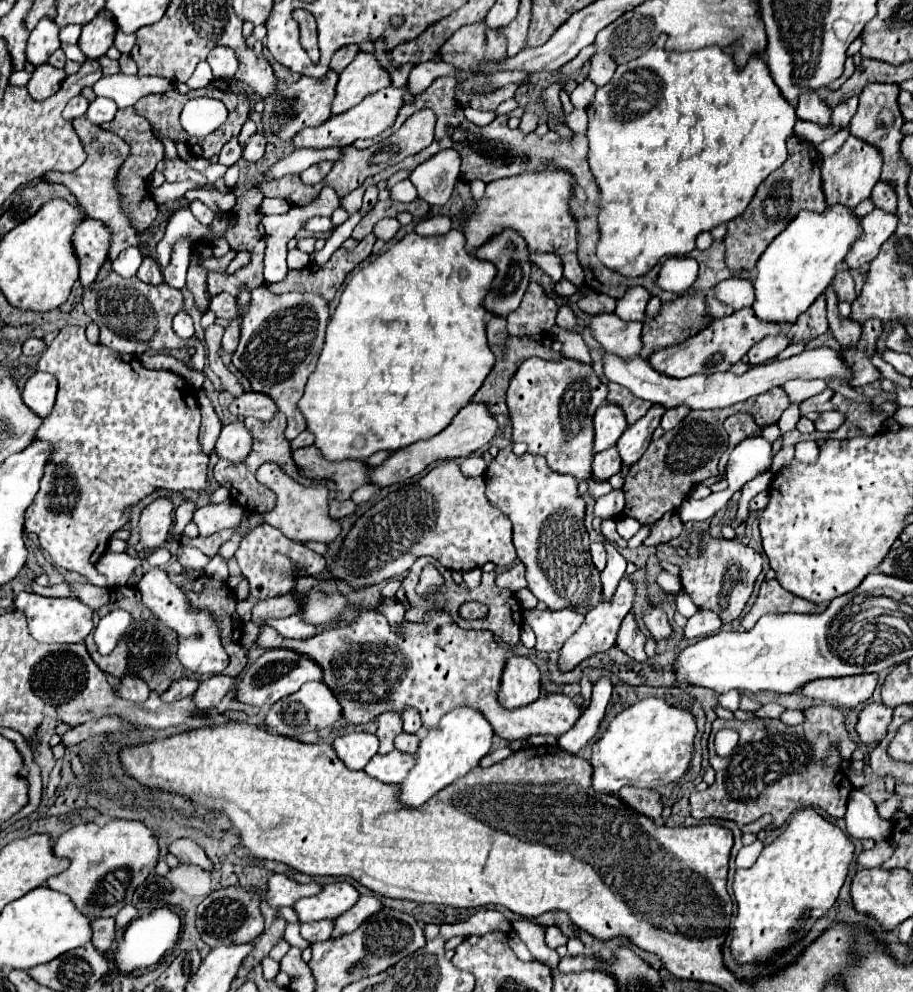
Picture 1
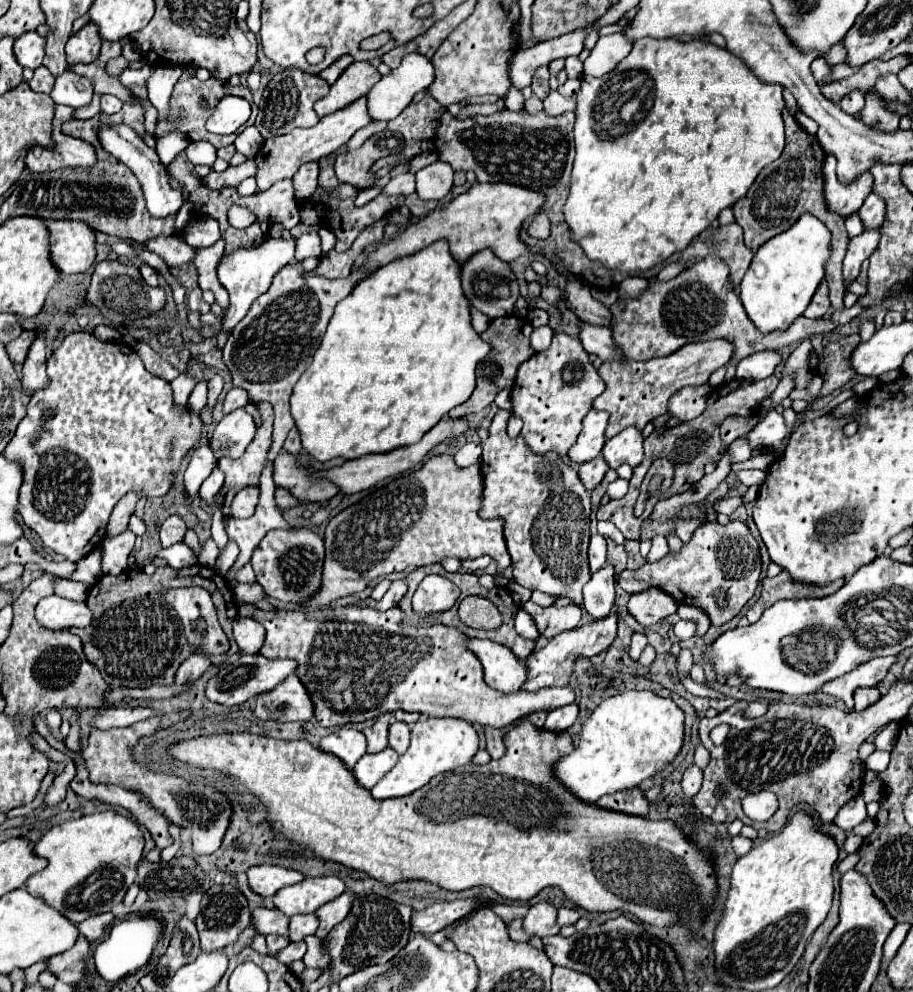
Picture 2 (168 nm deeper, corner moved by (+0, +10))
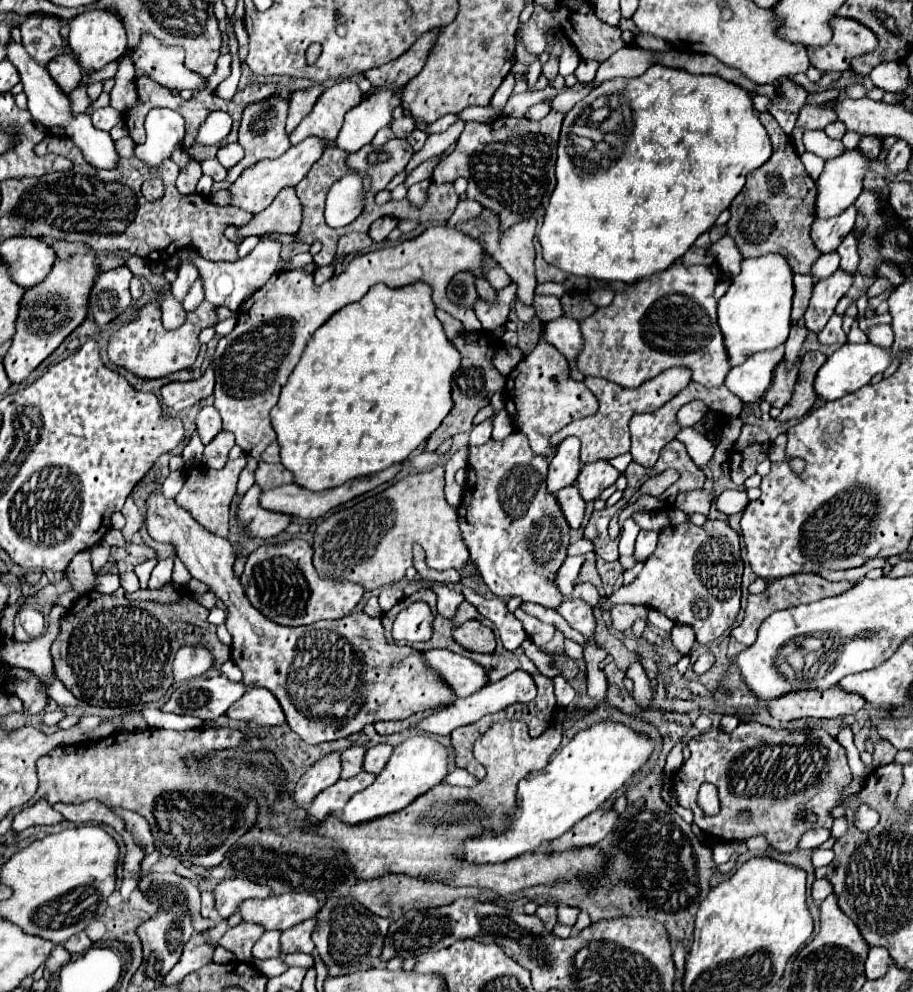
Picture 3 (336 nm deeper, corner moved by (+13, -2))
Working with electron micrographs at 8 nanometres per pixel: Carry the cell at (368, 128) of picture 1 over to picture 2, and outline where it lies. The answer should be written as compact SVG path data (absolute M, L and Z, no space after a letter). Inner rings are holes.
M358 99L354 105L348 105L346 109L340 109L338 113L330 113L322 117L314 127L310 129L294 129L282 137L274 137L262 145L262 149L256 153L256 193L268 191L276 181L280 179L292 179L292 175L298 171L302 163L308 161L320 161L322 157L330 155L332 151L338 151L342 145L350 141L350 137L366 127L370 123L370 117L366 113L366 99Z

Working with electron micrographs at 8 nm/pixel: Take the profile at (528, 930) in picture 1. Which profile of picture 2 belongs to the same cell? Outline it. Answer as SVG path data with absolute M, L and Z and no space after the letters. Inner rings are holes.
M540 901L530 907L528 915L524 917L524 927L528 933L534 933L538 937L556 935L560 931L556 917L558 917L558 909L548 901Z

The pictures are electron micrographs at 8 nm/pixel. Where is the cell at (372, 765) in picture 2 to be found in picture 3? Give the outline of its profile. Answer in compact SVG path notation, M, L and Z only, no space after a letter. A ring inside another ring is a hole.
M361 771L359 775L351 777L351 779L339 779L337 783L333 783L329 789L325 789L323 793L319 793L317 799L313 799L311 807L309 807L309 815L315 819L323 819L329 813L341 813L343 807L349 803L349 799L369 787L375 781L377 775L373 773L365 773Z

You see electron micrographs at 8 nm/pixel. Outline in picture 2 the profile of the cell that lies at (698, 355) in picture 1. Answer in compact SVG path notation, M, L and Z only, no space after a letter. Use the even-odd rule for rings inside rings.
M706 341L688 343L678 353L670 357L656 357L654 361L604 361L598 369L600 377L606 381L606 391L594 401L594 409L608 411L606 439L618 435L622 429L634 425L640 431L658 415L666 411L668 399L686 385L704 385L716 369L730 361L730 345L726 341Z

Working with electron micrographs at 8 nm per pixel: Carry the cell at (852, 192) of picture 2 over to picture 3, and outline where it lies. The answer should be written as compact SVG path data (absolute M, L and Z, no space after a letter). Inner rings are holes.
M851 205L849 209L845 209L841 215L837 217L831 217L831 219L821 219L817 217L813 227L811 227L811 239L815 241L817 249L821 253L829 253L829 251L835 251L843 237L853 229L855 225L855 217L857 217L857 211L855 211L855 205Z

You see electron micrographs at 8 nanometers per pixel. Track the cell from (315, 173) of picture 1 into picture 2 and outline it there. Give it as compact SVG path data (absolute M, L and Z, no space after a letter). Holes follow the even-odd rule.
M306 163L302 165L296 175L292 177L294 183L294 199L300 203L304 199L308 199L314 191L316 191L316 183L318 183L318 163Z

